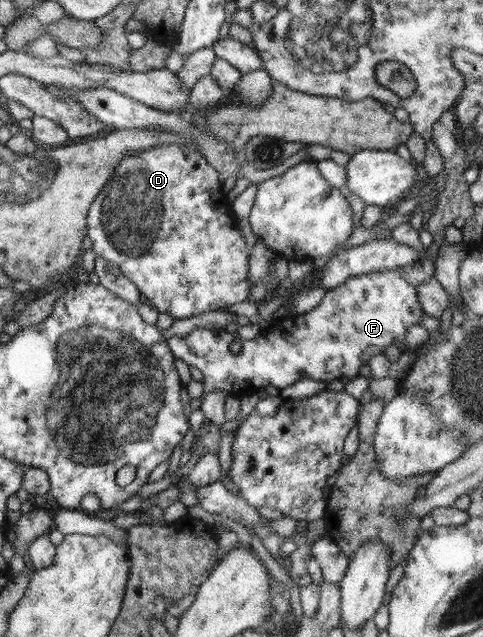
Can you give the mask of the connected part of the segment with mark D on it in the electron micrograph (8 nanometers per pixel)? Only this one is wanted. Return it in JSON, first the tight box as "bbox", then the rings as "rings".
{"bbox":[87,144,251,319],"rings":[[[168,144],[156,145],[138,153],[132,153],[122,159],[116,171],[112,173],[110,181],[104,185],[102,191],[96,196],[90,206],[87,215],[87,235],[92,240],[92,249],[96,257],[102,257],[110,264],[116,265],[124,277],[129,279],[138,291],[142,293],[144,302],[148,303],[158,312],[167,312],[176,319],[190,318],[202,312],[210,310],[223,310],[225,306],[231,306],[236,302],[242,302],[248,299],[251,286],[247,282],[249,276],[249,256],[251,250],[248,249],[244,236],[239,228],[235,226],[234,212],[231,203],[227,200],[227,194],[224,192],[223,180],[213,166],[204,158],[204,156],[195,149],[190,149],[188,145]]]}

